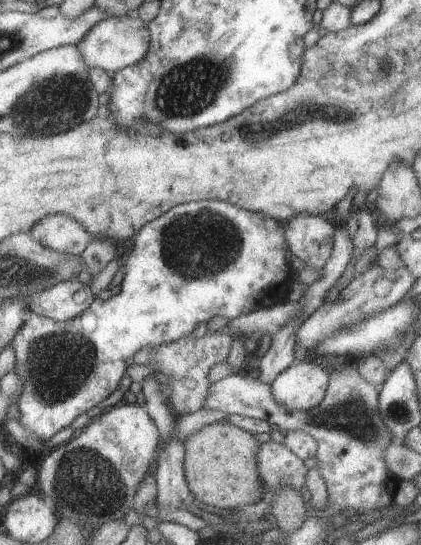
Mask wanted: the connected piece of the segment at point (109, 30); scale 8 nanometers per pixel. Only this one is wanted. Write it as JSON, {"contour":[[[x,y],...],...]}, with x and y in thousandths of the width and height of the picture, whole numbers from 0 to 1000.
{"contour":[[[333,29],[252,31],[226,42],[183,84],[211,125],[242,125],[273,134],[333,112],[352,97],[359,81],[352,44]]]}

